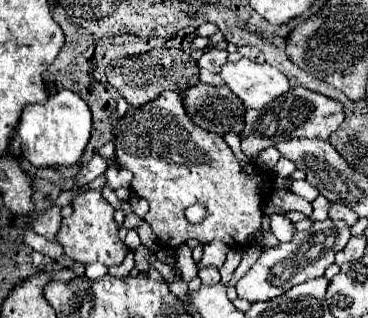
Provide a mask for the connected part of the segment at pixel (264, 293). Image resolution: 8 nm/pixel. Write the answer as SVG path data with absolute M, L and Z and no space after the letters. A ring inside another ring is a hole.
M327 218L323 222L315 222L313 228L305 232L297 232L291 242L277 244L275 248L263 250L261 258L253 264L253 268L237 282L235 288L237 288L239 298L245 298L249 302L271 300L291 290L291 286L323 276L323 272L333 264L335 254L345 248L349 238L351 238L349 226L343 220Z

